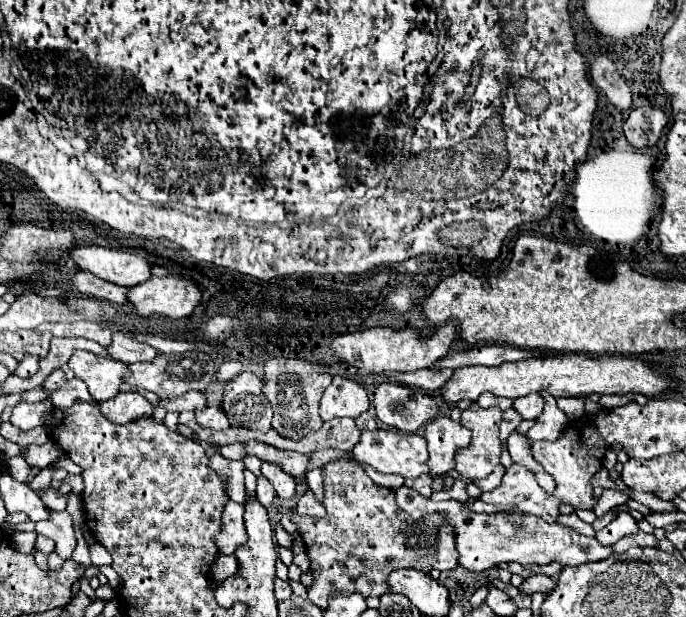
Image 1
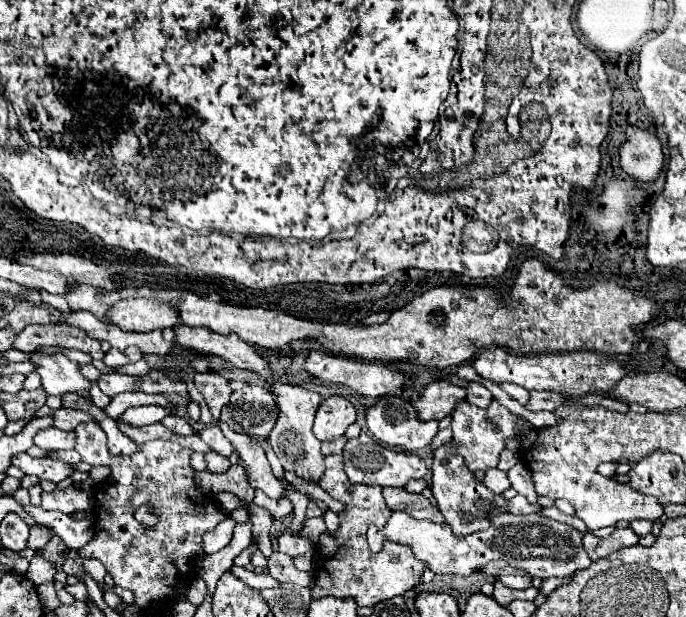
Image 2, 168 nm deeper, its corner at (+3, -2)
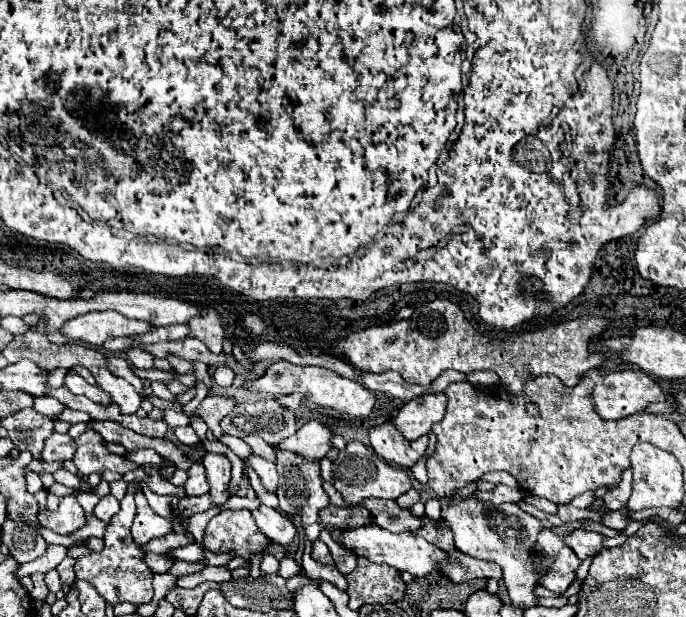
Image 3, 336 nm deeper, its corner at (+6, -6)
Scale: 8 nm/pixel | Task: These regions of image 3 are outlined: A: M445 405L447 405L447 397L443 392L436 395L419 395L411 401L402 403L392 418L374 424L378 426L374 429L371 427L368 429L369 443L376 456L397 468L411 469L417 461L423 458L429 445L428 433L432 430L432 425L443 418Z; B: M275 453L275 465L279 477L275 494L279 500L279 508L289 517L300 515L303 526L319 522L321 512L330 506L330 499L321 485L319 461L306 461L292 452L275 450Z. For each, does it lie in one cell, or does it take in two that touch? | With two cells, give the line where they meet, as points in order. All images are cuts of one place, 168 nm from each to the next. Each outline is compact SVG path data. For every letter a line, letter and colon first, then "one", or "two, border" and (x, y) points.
A: two, border (388, 420), (406, 440), (413, 440), (424, 434), (427, 435)
B: one

